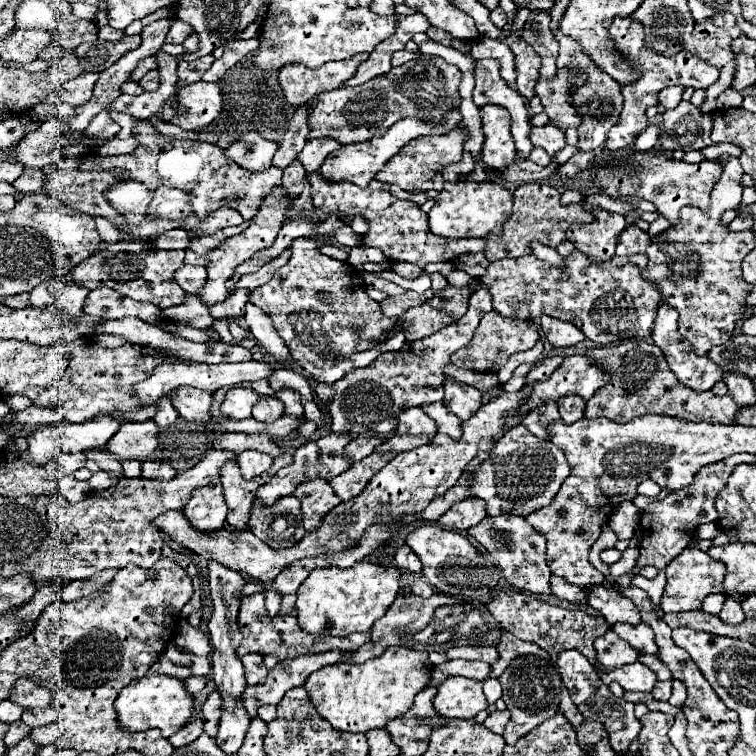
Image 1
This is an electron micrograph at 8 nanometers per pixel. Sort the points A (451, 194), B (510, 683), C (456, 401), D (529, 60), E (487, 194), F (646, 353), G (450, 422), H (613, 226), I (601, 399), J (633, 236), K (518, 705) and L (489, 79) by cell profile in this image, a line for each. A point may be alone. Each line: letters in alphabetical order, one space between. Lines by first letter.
A E
B K
C
D
F I
G
H
J
L

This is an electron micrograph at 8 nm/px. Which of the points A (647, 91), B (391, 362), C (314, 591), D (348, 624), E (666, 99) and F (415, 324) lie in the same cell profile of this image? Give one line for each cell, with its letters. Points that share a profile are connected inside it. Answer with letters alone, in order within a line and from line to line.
A
B
C D
E
F

